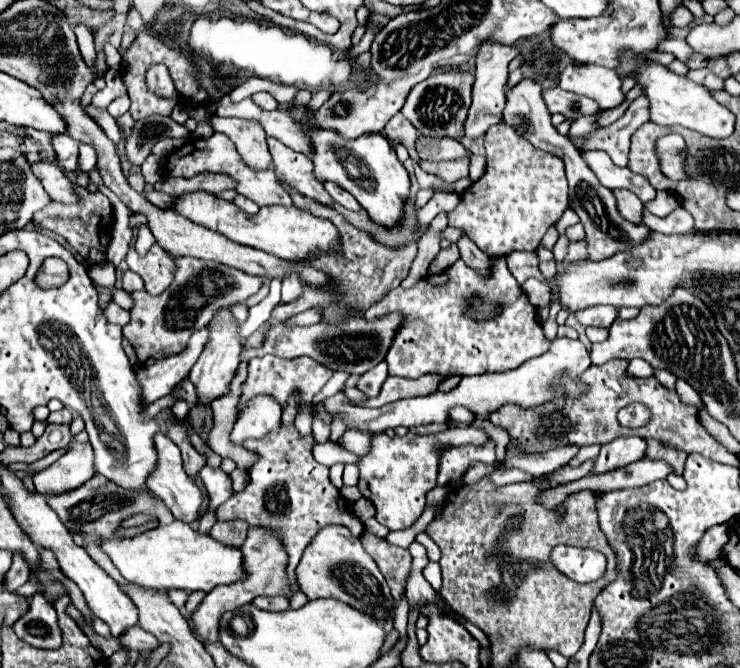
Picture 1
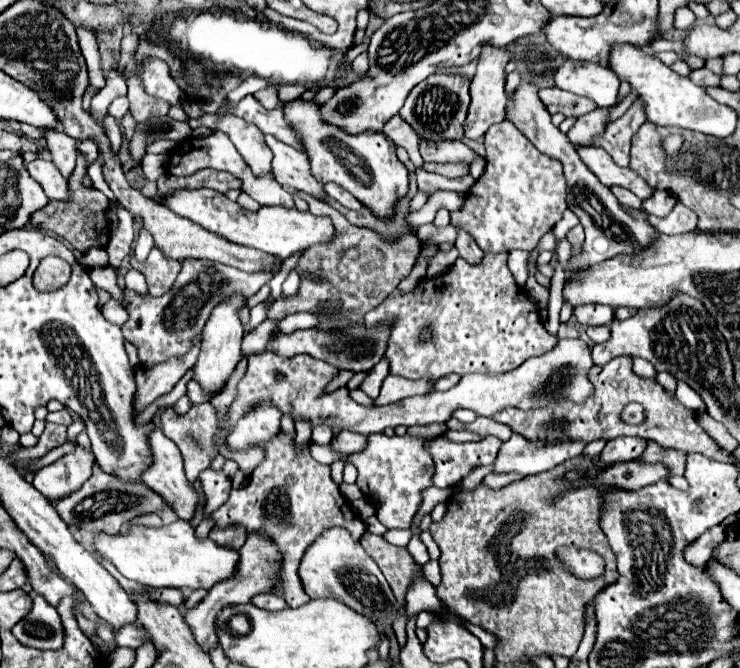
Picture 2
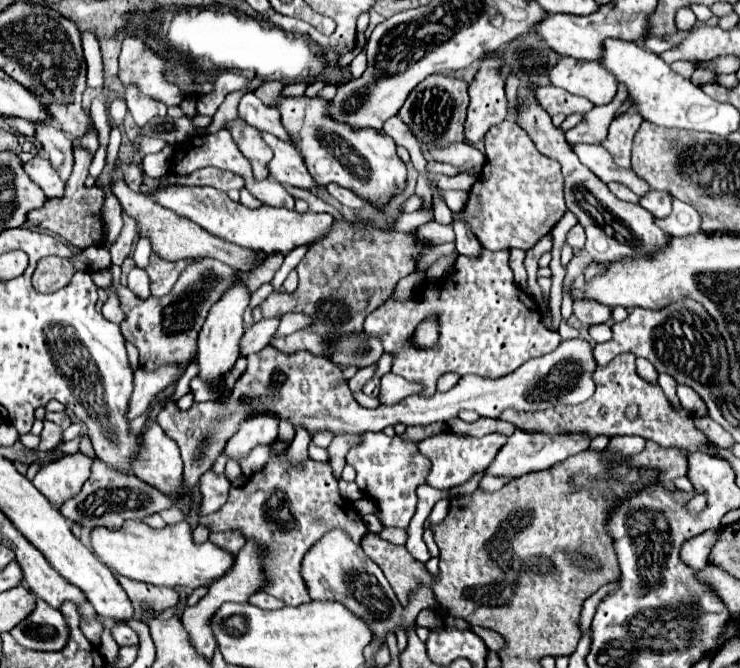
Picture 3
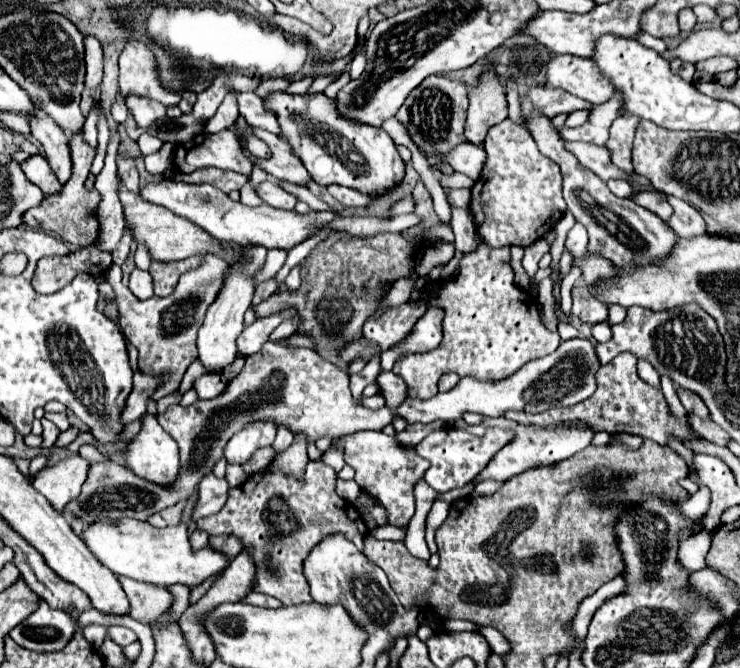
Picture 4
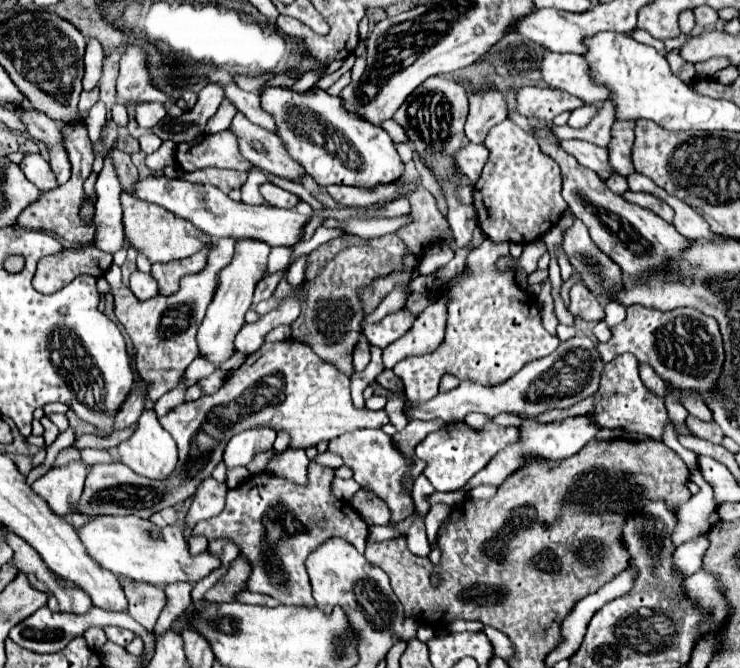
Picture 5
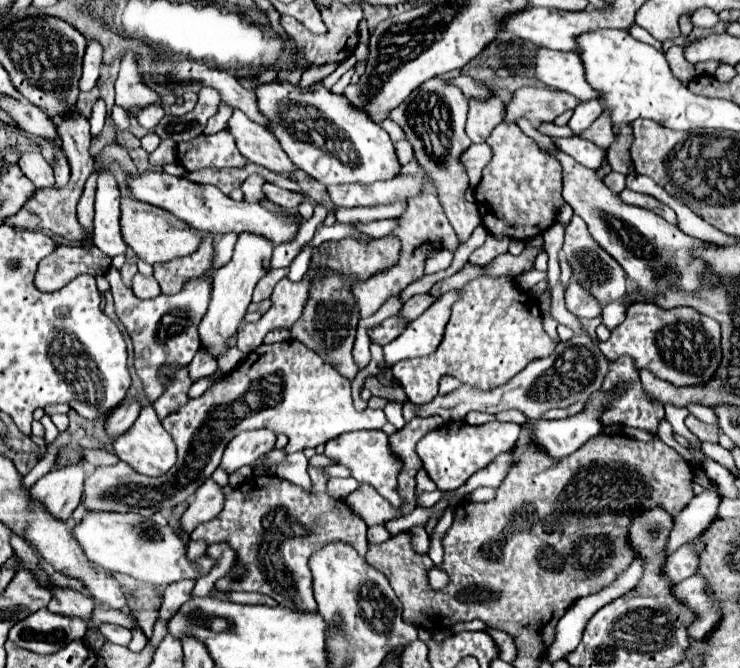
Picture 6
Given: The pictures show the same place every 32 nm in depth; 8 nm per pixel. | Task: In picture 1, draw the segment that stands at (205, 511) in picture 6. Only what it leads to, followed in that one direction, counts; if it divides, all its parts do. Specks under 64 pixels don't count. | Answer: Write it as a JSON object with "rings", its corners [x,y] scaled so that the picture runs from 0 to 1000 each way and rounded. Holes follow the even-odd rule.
{"rings":[[[276,698],[268,713],[273,716],[278,734],[281,734],[281,743],[284,743],[284,760],[292,763],[297,754],[303,754],[314,740],[314,719],[308,710],[303,710],[297,701],[284,701],[284,698]]]}

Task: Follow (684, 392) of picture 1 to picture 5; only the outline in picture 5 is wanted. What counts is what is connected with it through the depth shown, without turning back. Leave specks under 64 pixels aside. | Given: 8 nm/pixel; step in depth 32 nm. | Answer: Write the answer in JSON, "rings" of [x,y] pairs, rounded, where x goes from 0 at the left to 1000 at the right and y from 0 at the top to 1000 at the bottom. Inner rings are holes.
{"rings":[[[927,596],[924,599],[924,611],[935,620],[935,623],[941,623],[941,626],[946,626],[946,629],[962,629],[962,617],[957,614],[957,608],[946,599],[946,596]]]}

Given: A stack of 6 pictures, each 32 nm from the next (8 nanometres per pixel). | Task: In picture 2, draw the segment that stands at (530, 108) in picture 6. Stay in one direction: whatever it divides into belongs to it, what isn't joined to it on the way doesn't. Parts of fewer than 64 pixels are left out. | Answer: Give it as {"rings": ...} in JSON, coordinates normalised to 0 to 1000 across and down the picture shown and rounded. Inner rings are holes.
{"rings":[[[735,132],[735,135],[730,135],[730,150],[735,153],[735,159],[741,162],[743,171],[759,168],[765,177],[770,177],[770,174],[781,177],[781,174],[789,174],[789,171],[808,162],[797,147],[762,138],[757,132]]]}

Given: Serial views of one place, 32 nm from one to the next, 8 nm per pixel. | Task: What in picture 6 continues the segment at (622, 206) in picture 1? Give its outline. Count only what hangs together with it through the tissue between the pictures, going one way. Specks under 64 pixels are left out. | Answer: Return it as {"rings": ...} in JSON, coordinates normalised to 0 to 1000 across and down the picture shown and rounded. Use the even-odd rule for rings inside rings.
{"rings":[[[832,256],[823,259],[815,272],[831,290],[836,290],[846,281],[846,263]]]}

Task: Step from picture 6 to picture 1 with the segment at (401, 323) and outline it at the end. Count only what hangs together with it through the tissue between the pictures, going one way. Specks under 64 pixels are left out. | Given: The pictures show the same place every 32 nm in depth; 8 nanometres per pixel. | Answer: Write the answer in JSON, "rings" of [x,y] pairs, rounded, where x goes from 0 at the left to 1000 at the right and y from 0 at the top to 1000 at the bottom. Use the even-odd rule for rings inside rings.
{"rings":[[[681,383],[668,389],[659,416],[646,413],[619,389],[605,404],[570,416],[557,431],[532,431],[514,452],[500,458],[492,473],[505,479],[527,467],[543,467],[549,473],[549,485],[543,485],[543,497],[535,497],[532,515],[522,533],[527,563],[565,566],[581,557],[619,563],[684,557],[743,521],[743,512],[735,506],[732,488],[727,485],[724,461],[686,407]],[[630,449],[643,449],[643,461],[657,470],[665,470],[670,458],[678,458],[678,467],[662,479],[643,482],[627,470]]]}

